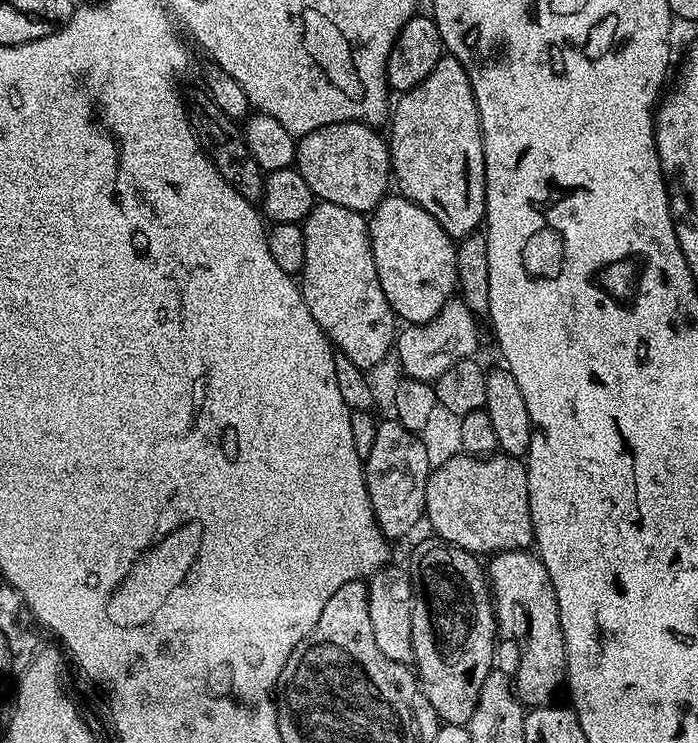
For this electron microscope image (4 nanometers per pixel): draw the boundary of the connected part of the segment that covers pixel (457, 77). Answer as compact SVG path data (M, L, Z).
M445 54L414 90L397 100L390 112L392 133L386 136L395 187L433 216L448 236L469 236L486 220L486 174L484 135L468 72Z

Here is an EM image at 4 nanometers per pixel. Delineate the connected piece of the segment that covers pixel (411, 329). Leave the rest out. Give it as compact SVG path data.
M453 298L428 324L405 325L394 342L395 355L409 379L433 383L458 361L471 359L478 348L477 317L465 306L463 300Z

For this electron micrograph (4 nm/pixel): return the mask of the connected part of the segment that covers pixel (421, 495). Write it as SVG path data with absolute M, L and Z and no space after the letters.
M395 418L381 419L376 425L374 446L368 456L363 457L364 481L366 490L370 494L370 506L376 515L378 526L389 538L404 536L419 520L425 519L424 503L426 502L426 482L430 471L426 456L426 446L417 433L406 430Z

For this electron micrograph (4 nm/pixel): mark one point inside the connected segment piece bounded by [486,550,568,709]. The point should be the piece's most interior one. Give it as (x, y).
(543, 667)

